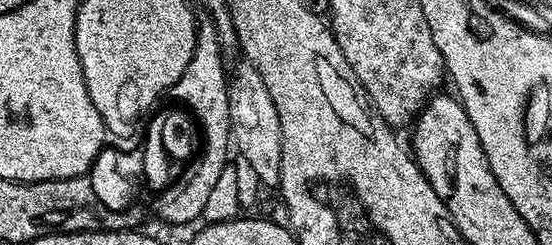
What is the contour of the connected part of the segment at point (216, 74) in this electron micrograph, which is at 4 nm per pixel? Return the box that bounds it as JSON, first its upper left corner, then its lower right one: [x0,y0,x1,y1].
[157,36,232,223]

